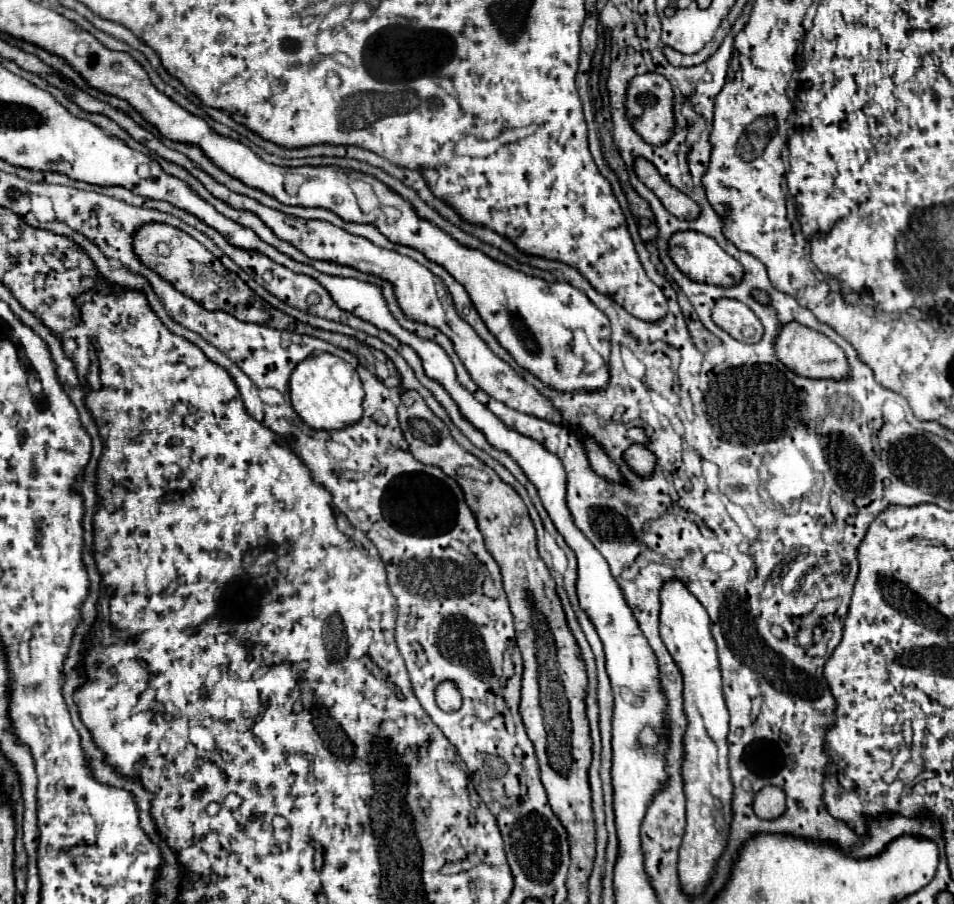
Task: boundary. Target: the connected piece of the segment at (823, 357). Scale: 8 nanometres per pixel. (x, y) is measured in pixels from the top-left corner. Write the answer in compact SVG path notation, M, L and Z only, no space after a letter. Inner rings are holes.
M785 323L779 327L779 335L775 339L775 355L777 359L795 375L811 377L811 379L843 379L849 373L847 359L843 349L839 349L825 335L801 325L801 323Z

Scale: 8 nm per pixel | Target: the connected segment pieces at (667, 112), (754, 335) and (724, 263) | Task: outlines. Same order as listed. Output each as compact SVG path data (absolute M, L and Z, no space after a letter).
M643 73L629 81L625 109L635 133L649 145L661 145L673 135L673 91L669 81L659 73Z
M719 299L713 307L713 321L741 343L757 343L763 333L755 313L735 299Z
M679 231L673 233L669 239L669 257L673 259L673 263L693 281L699 283L711 283L711 285L721 285L721 287L729 287L735 285L743 279L743 267L739 265L739 261L735 261L731 255L727 255L717 241L713 241L711 237L697 233L697 231Z

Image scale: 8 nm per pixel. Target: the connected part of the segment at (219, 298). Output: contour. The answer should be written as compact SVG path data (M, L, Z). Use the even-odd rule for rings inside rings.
M149 223L149 225L141 227L135 235L135 253L145 265L149 265L165 281L169 281L177 291L185 293L187 297L197 301L201 307L205 307L209 311L219 309L219 311L231 313L233 317L237 317L241 321L265 323L265 313L263 313L261 305L257 305L259 299L247 287L247 283L237 273L225 269L223 263L211 251L207 251L199 241L195 241L185 231L165 225L165 223ZM159 243L165 243L171 249L169 255L161 255L157 251Z

